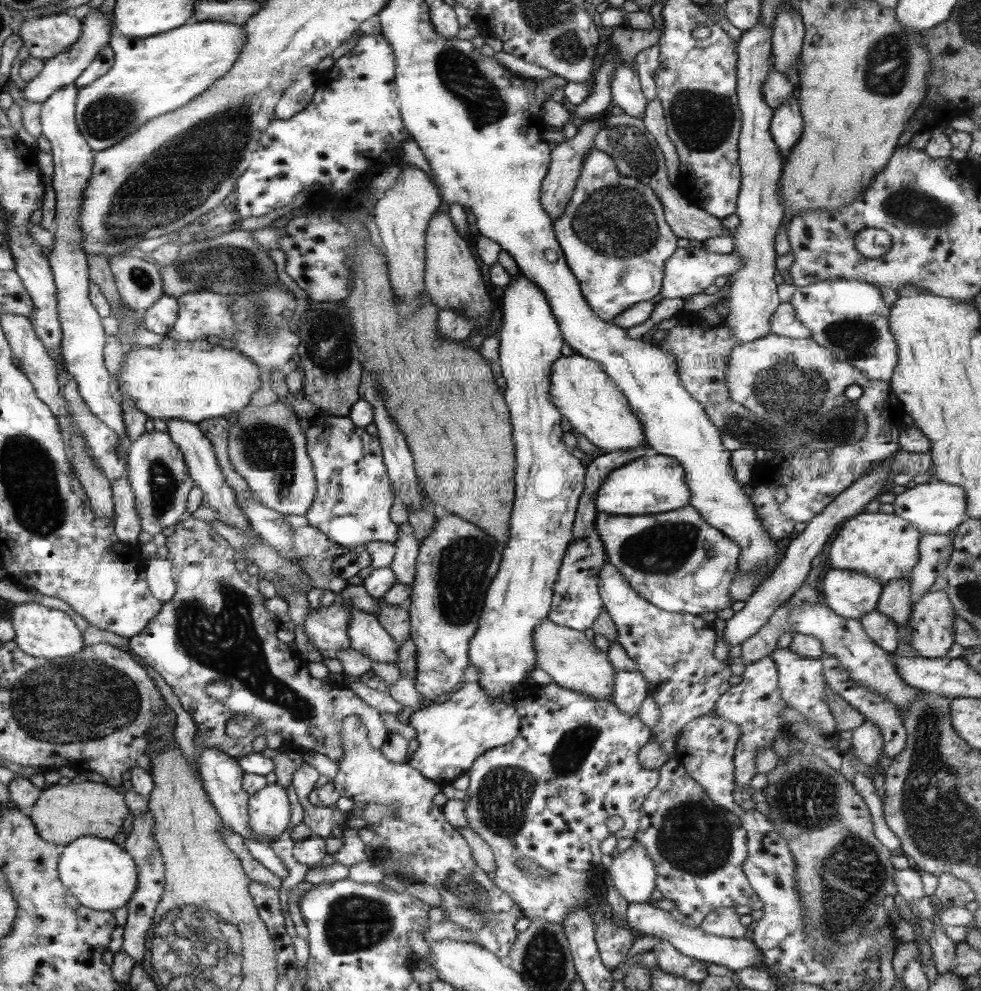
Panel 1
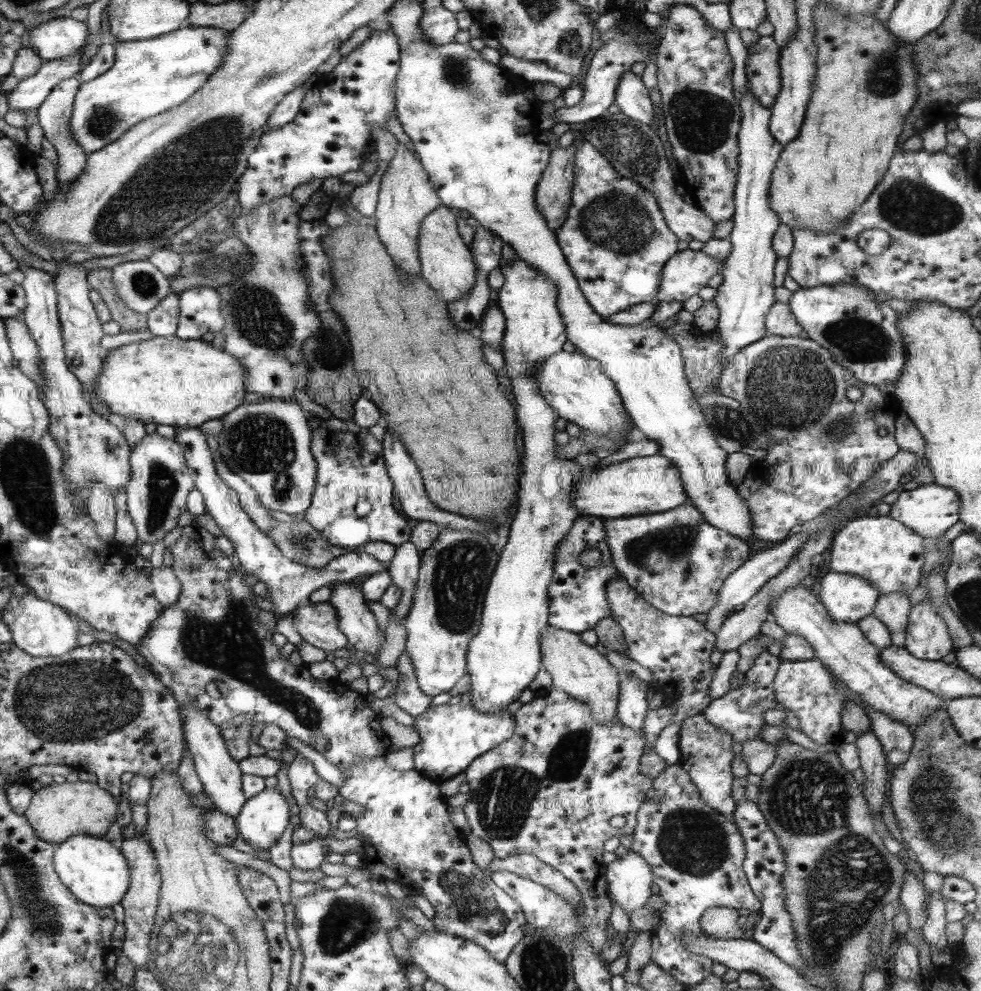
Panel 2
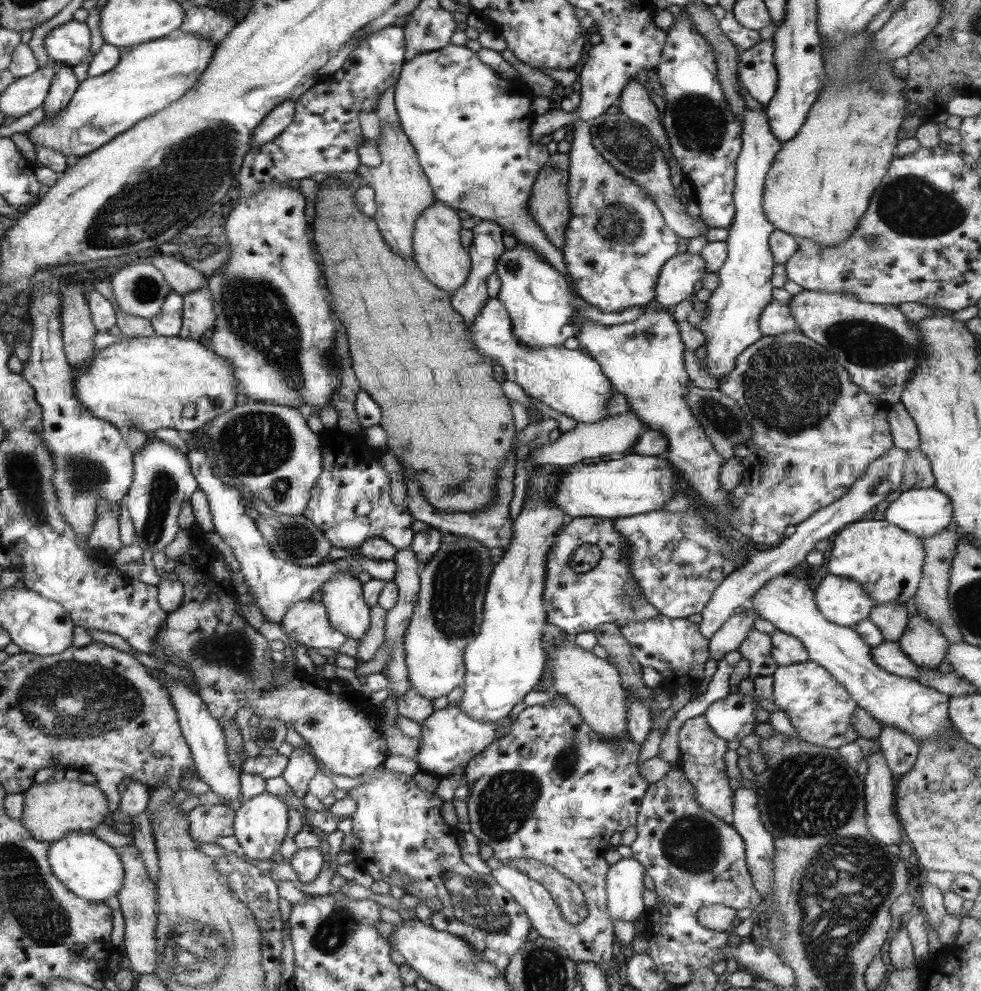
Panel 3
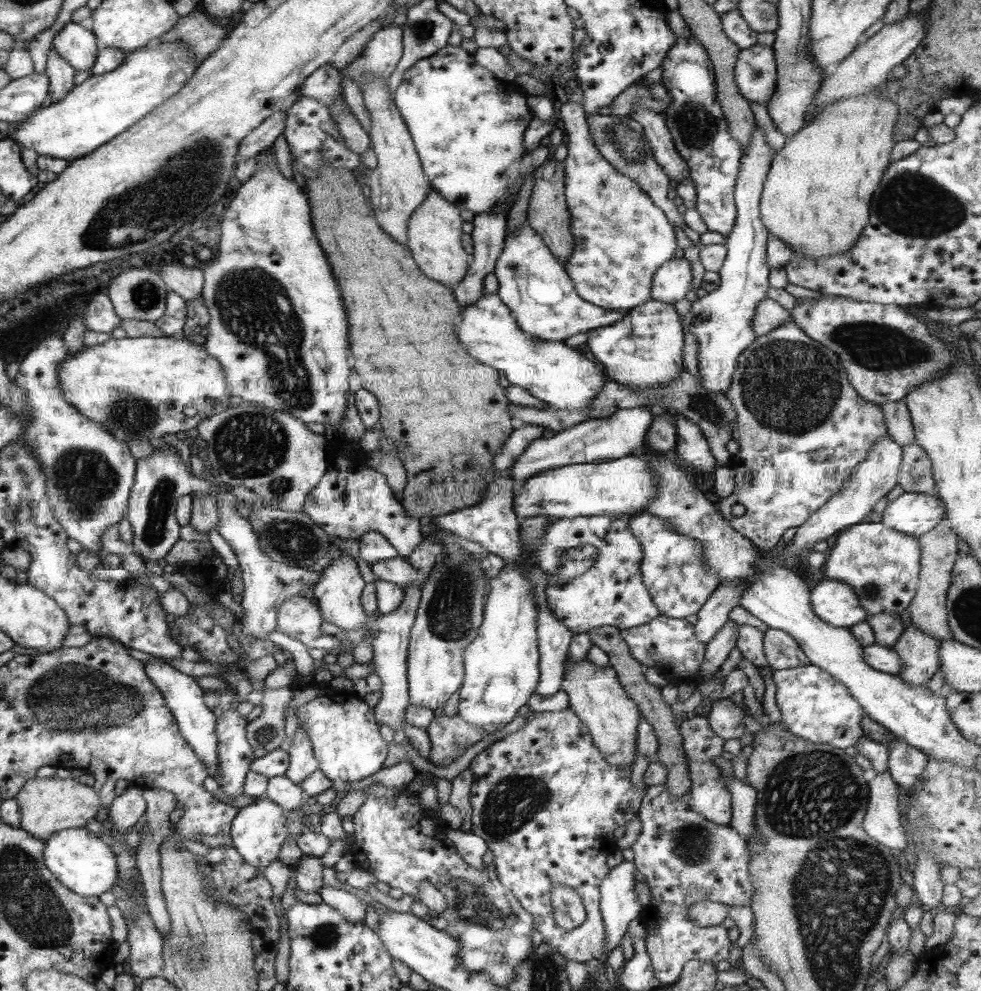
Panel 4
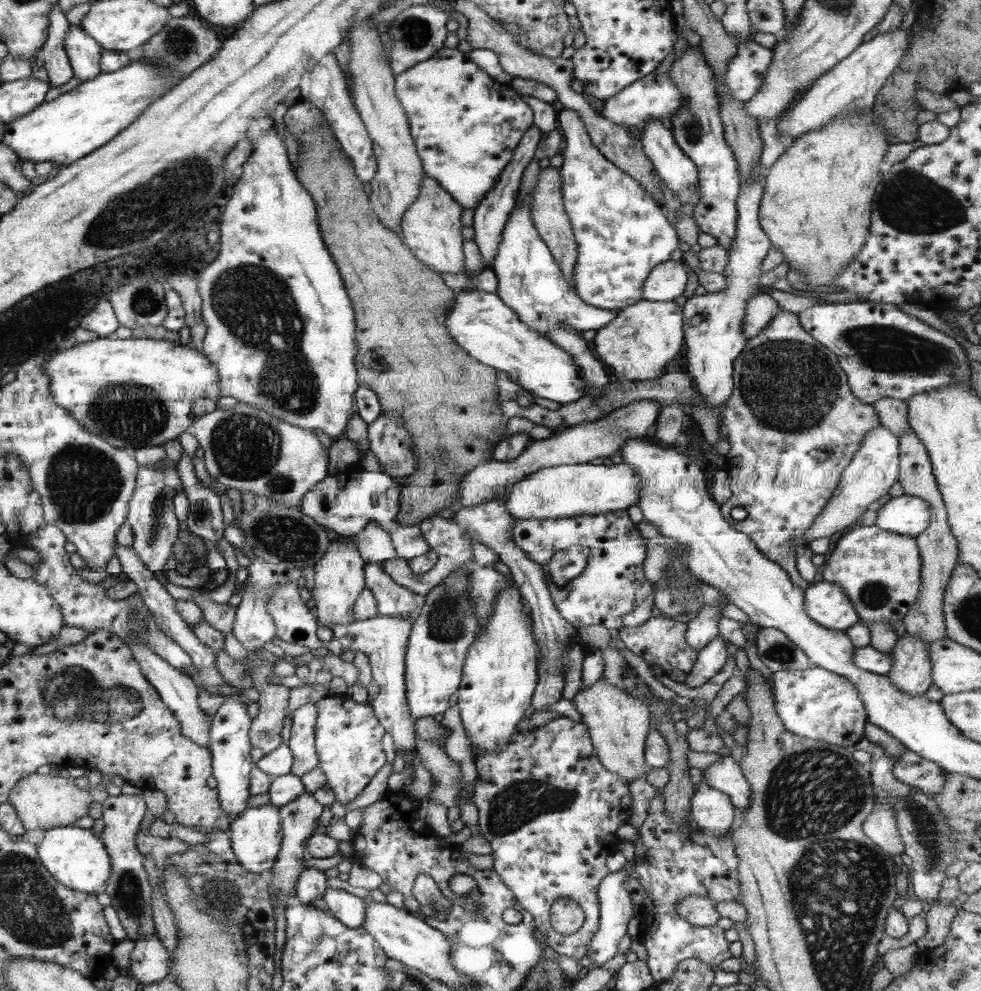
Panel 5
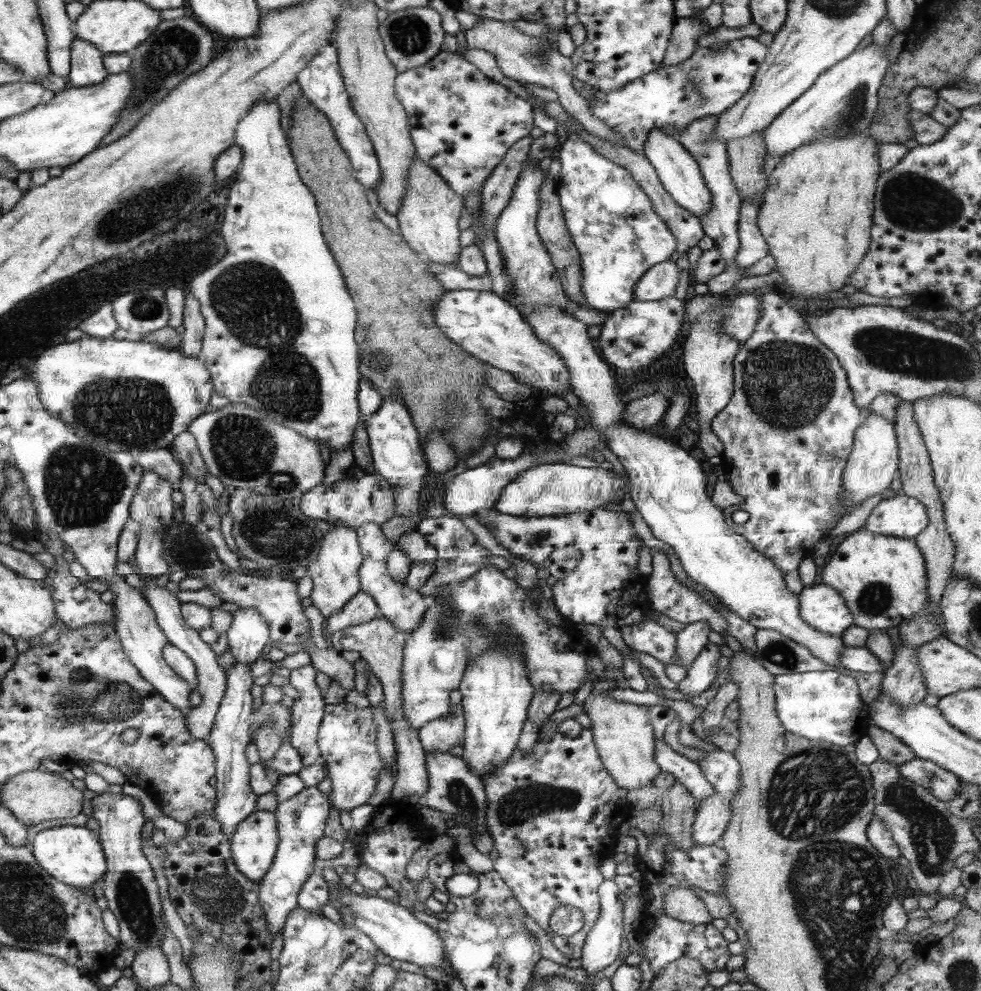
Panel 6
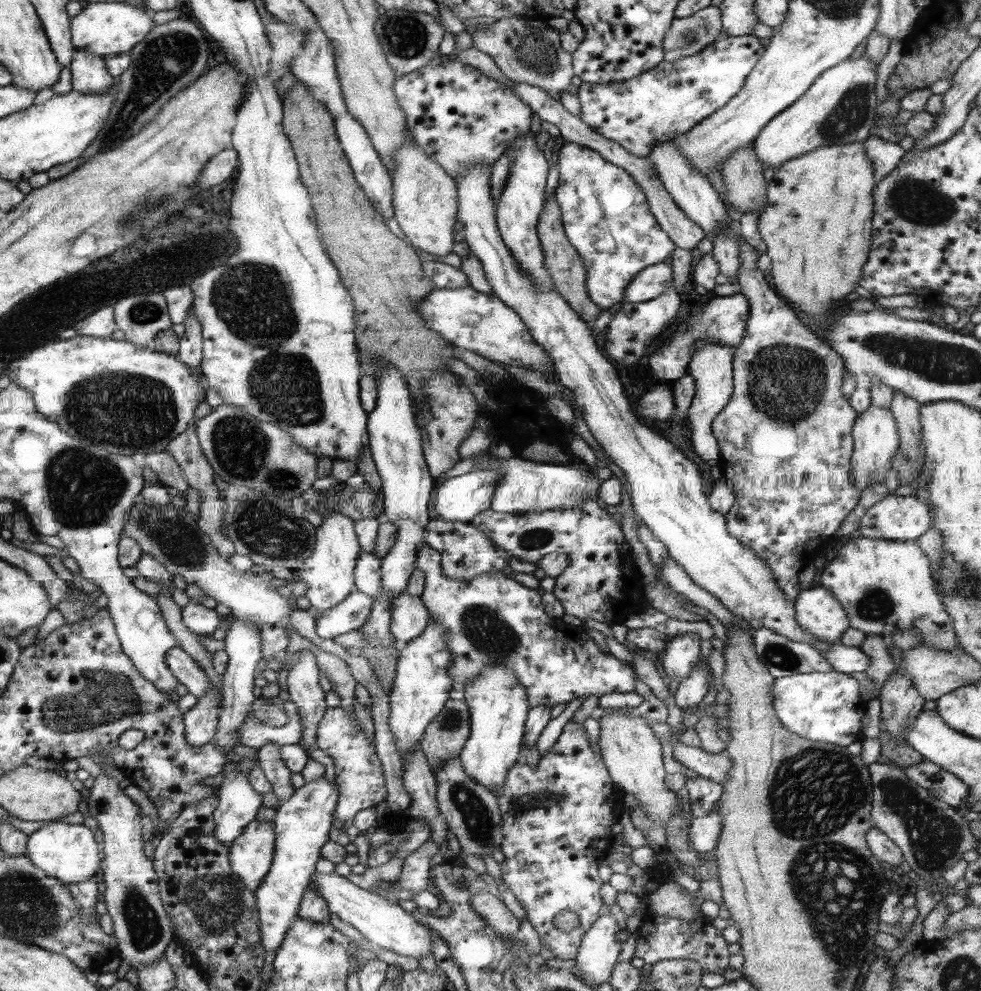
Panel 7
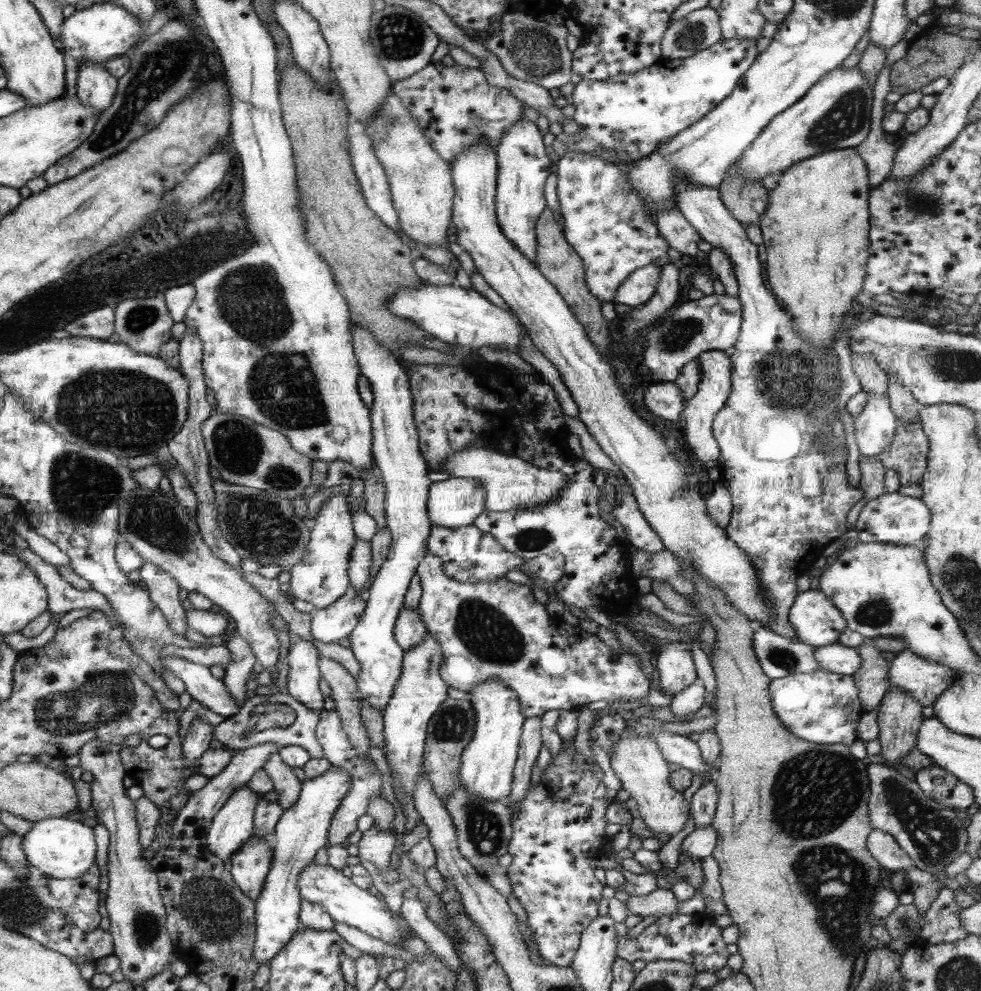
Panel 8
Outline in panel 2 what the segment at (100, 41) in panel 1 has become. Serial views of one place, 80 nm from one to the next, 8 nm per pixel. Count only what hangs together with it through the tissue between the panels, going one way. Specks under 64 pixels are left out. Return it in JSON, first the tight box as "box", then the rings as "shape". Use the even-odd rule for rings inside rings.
{"box":[7,44,87,112],"shape":[[[84,44],[82,50],[72,57],[45,61],[34,76],[18,81],[13,90],[7,94],[9,108],[26,112],[28,109],[40,107],[57,84],[79,74],[86,46],[87,44]]]}

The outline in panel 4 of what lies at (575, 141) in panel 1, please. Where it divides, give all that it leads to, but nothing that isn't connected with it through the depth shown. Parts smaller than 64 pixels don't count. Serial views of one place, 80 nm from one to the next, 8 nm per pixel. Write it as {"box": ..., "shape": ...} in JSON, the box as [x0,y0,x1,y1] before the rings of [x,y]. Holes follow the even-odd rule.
{"box":[526,158,575,264],"shape":[[[549,158],[533,172],[534,189],[529,199],[526,220],[527,224],[542,237],[544,244],[562,264],[567,263],[575,245],[575,238],[571,233],[571,229],[574,227],[573,219],[565,199],[564,178],[566,174],[564,167],[562,161]]]}

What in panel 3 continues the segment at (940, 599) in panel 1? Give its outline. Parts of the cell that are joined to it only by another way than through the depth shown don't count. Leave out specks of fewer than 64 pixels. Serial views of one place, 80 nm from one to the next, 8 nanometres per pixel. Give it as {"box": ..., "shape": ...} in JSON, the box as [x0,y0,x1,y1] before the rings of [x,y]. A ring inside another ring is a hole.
{"box":[897,613,950,669],"shape":[[[922,613],[910,616],[906,630],[897,641],[912,662],[926,669],[938,669],[950,643],[942,631]]]}

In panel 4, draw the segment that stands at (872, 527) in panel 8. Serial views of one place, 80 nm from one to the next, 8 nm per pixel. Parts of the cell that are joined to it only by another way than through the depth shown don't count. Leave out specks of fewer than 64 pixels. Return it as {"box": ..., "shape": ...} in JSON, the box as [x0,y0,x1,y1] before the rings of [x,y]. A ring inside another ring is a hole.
{"box":[882,492,946,537],"shape":[[[906,492],[889,501],[882,514],[882,524],[903,534],[919,537],[945,519],[946,507],[940,497]]]}

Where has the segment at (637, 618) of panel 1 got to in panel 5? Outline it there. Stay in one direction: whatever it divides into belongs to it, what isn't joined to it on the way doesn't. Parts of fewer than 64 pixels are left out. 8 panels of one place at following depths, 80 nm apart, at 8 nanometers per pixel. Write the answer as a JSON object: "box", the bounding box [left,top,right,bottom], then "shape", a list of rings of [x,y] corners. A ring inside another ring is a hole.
{"box":[618,616,698,674],"shape":[[[662,616],[660,619],[652,619],[648,625],[640,627],[622,627],[619,629],[618,638],[624,642],[624,646],[646,661],[649,666],[658,665],[662,667],[665,674],[670,670],[678,669],[682,672],[690,672],[698,650],[691,647],[686,640],[688,625],[671,617]]]}

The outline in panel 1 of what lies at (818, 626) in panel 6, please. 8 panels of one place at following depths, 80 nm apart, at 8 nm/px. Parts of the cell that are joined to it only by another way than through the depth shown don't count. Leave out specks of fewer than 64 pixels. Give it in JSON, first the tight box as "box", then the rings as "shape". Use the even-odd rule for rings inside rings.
{"box":[822,569,883,620],"shape":[[[830,569],[822,586],[825,602],[834,612],[858,620],[877,610],[883,589],[883,584],[874,577],[842,569]]]}

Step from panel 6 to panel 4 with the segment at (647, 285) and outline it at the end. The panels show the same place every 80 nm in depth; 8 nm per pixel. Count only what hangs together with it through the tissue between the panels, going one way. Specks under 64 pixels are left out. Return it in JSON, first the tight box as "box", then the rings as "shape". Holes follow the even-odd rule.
{"box":[651,257,691,304],"shape":[[[674,257],[656,270],[651,284],[651,299],[664,304],[676,304],[686,298],[691,286],[690,261]]]}

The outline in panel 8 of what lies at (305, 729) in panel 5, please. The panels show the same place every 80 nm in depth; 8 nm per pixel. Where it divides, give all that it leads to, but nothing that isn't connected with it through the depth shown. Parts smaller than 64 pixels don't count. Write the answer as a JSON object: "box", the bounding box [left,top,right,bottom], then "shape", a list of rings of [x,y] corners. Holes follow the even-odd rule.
{"box":[283,638,324,710],"shape":[[[301,638],[289,647],[288,654],[283,664],[290,667],[290,671],[287,674],[287,690],[290,695],[294,696],[296,700],[304,703],[304,706],[311,708],[312,710],[324,710],[324,694],[318,687],[320,682],[320,658],[322,656],[318,652],[315,644],[312,644],[308,640]]]}

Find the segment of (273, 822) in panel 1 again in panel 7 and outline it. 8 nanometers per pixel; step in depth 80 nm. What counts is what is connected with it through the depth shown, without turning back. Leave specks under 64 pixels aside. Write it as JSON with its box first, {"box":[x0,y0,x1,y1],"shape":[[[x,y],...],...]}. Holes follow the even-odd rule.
{"box":[229,818,276,892],"shape":[[[256,818],[229,846],[229,861],[233,872],[250,892],[255,892],[269,875],[276,855],[273,821]]]}

